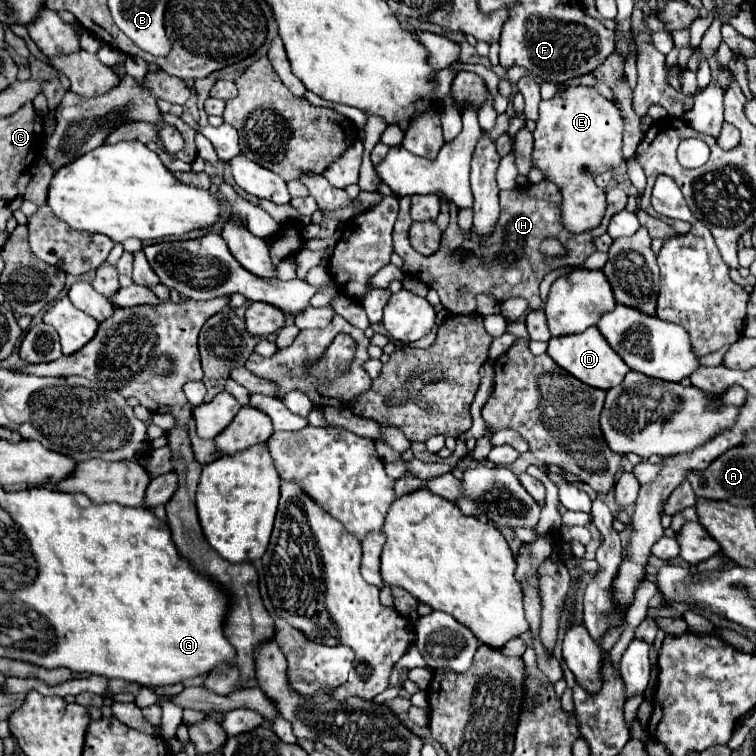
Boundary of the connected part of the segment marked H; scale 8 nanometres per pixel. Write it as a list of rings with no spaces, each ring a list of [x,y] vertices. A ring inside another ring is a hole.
[[[538,182],[538,184],[526,184],[524,188],[512,188],[500,192],[500,218],[494,226],[494,232],[490,236],[478,236],[472,230],[462,230],[458,226],[458,206],[450,204],[450,224],[442,234],[442,242],[438,252],[434,256],[422,256],[420,252],[414,252],[410,248],[408,230],[410,230],[410,196],[400,198],[400,214],[394,226],[394,252],[404,260],[402,274],[414,276],[434,288],[440,294],[442,306],[452,314],[474,314],[476,312],[476,296],[486,294],[494,298],[496,302],[506,302],[510,298],[524,298],[530,306],[530,310],[542,308],[540,298],[540,282],[542,278],[560,266],[582,266],[586,258],[596,250],[592,240],[606,232],[608,220],[620,212],[626,206],[626,192],[620,188],[612,188],[612,192],[606,192],[606,216],[602,224],[590,232],[568,232],[562,224],[562,194],[552,182]],[[546,238],[556,238],[566,254],[548,258],[540,252],[540,244]],[[466,288],[468,294],[460,298],[458,290]]]

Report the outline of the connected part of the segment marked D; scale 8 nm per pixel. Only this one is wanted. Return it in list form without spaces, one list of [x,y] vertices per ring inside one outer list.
[[[586,328],[586,332],[574,334],[574,336],[552,336],[548,340],[548,356],[562,366],[568,374],[576,376],[578,380],[586,382],[594,388],[610,390],[614,384],[620,384],[624,376],[630,372],[630,368],[624,364],[624,360],[606,344],[606,338],[598,332],[598,328]]]

